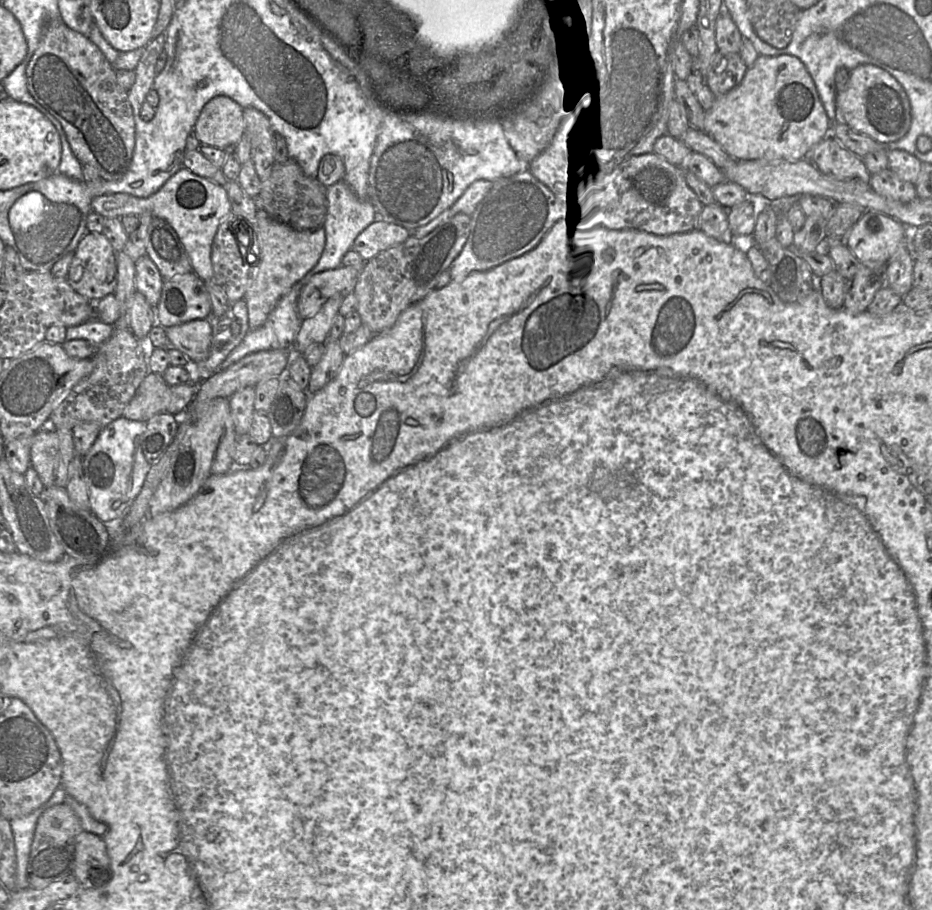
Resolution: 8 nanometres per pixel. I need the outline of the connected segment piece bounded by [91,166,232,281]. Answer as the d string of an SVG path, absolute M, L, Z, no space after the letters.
M183 166L155 194L147 198L128 193L102 195L92 200L91 208L105 218L151 213L154 217L166 220L182 241L193 272L203 281L213 280L212 243L221 220L232 211L224 185L196 175Z

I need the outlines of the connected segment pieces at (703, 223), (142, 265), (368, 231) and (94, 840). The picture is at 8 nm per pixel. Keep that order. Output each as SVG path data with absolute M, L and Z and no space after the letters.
M716 202L702 208L698 229L723 243L734 243L736 241L736 237L729 228L727 209Z
M145 254L136 261L136 290L142 293L148 303L156 307L162 293L164 278L152 259Z
M383 220L374 221L355 239L352 249L364 261L368 261L382 251L406 241L410 232L399 225Z
M82 831L76 838L73 875L80 889L103 885L109 878L110 857L102 836Z

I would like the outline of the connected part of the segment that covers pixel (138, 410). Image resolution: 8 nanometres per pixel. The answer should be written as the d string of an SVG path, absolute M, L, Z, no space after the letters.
M150 372L141 383L122 417L148 422L160 413L166 413L170 402L170 386L162 374Z

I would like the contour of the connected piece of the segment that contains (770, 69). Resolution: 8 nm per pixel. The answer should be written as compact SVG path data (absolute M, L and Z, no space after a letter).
M780 55L775 57L758 56L754 65L748 68L742 82L727 94L719 98L715 98L712 108L705 112L704 132L711 136L713 140L717 142L727 154L739 161L799 161L807 157L810 150L816 144L830 135L831 121L826 114L810 74L799 59L788 55Z

